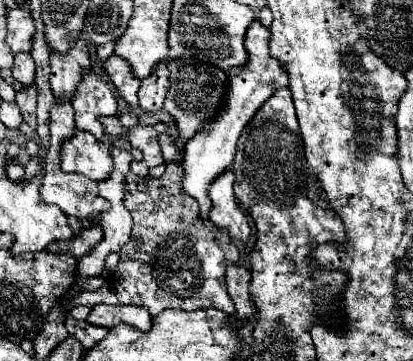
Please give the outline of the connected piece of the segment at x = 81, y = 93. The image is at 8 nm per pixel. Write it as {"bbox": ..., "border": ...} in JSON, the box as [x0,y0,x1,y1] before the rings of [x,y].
{"bbox":[73,72,117,140],"border":[[[87,72],[73,92],[73,108],[75,108],[77,128],[91,132],[95,138],[101,140],[105,136],[105,132],[97,118],[115,116],[117,98],[95,72]]]}

